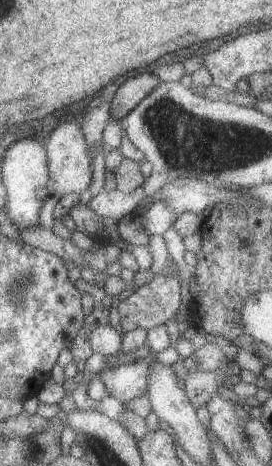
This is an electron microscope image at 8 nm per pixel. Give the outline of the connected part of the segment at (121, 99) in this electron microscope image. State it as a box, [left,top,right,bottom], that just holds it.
[112,70,161,119]

